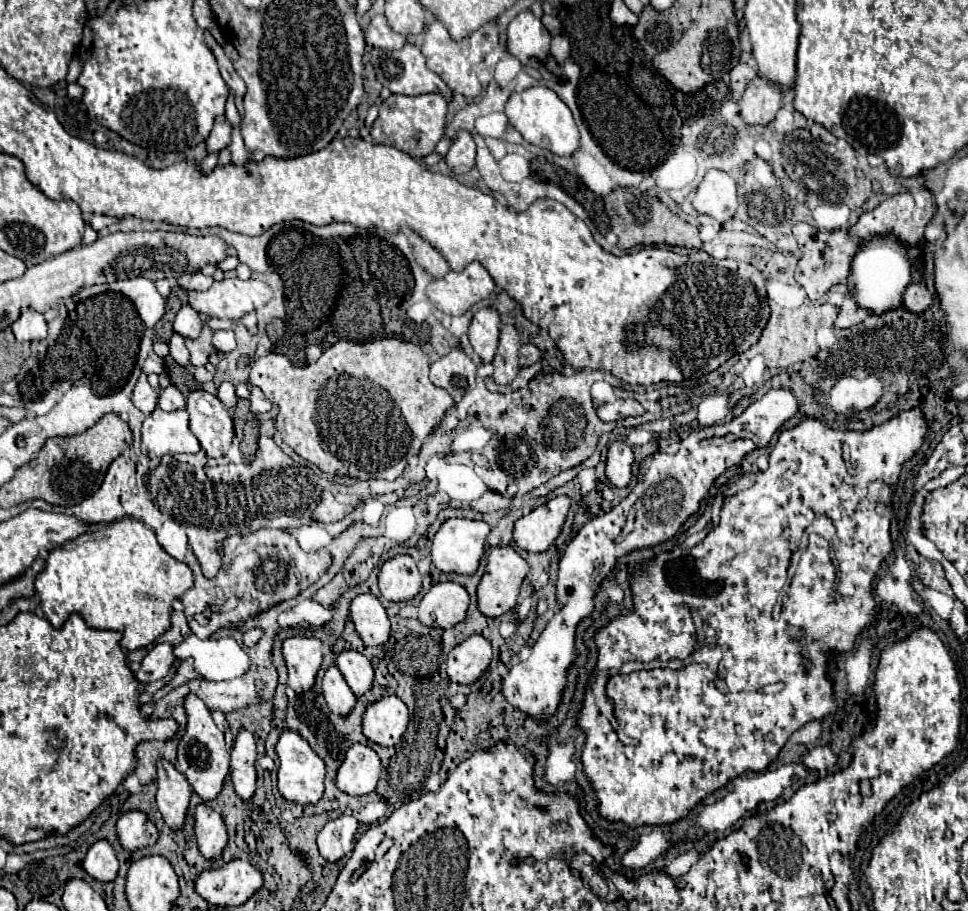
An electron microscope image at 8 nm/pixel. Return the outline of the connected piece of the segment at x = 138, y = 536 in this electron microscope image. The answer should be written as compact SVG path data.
M130 516L114 520L98 532L86 532L76 540L54 548L46 558L44 570L36 576L36 592L40 596L40 606L54 628L60 628L68 620L68 614L78 612L90 628L120 632L120 646L124 650L138 650L150 646L160 634L164 634L170 628L172 602L178 600L192 584L192 570L184 562L168 556L158 544L154 532L142 520L134 520Z

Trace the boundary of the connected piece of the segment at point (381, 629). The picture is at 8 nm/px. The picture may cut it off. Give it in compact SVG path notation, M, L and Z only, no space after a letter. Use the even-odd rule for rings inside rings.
M370 592L358 594L350 602L350 620L358 632L358 636L368 646L378 646L388 642L390 638L390 622L384 606Z

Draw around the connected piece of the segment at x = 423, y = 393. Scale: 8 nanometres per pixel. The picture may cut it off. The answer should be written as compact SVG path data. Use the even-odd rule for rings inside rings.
M380 338L364 344L340 340L308 366L294 366L286 354L270 352L252 364L250 384L258 386L280 408L276 430L282 440L322 472L356 480L396 480L408 458L418 454L424 438L454 404L452 396L444 388L430 382L428 370L430 358L418 344L400 338Z

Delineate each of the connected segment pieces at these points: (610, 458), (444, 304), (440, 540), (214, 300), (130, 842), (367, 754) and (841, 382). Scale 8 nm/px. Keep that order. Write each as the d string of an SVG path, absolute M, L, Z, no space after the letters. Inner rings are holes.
M624 440L612 442L606 456L606 478L610 480L610 484L616 488L628 486L632 478L632 466L634 466L632 448Z
M472 262L460 272L450 270L444 278L432 280L426 294L438 310L460 316L476 302L488 298L494 290L496 284L488 270L480 262Z
M450 518L446 520L432 540L432 562L446 574L474 574L484 554L484 540L490 532L490 526L484 520L470 518Z
M224 278L214 282L206 292L188 292L188 302L196 312L208 312L210 316L230 318L234 322L268 304L270 298L272 288L254 278Z
M130 810L122 814L116 824L116 832L122 848L128 848L128 850L152 846L158 838L158 830L154 822L140 810Z
M356 744L348 748L348 754L336 772L336 786L352 796L370 794L378 784L378 774L378 754L366 744Z
M874 374L866 376L864 380L858 380L854 376L842 376L842 378L836 380L836 384L830 390L830 406L836 414L846 414L846 412L852 412L852 410L860 412L860 410L874 406L880 400L880 396L882 396L882 382Z

